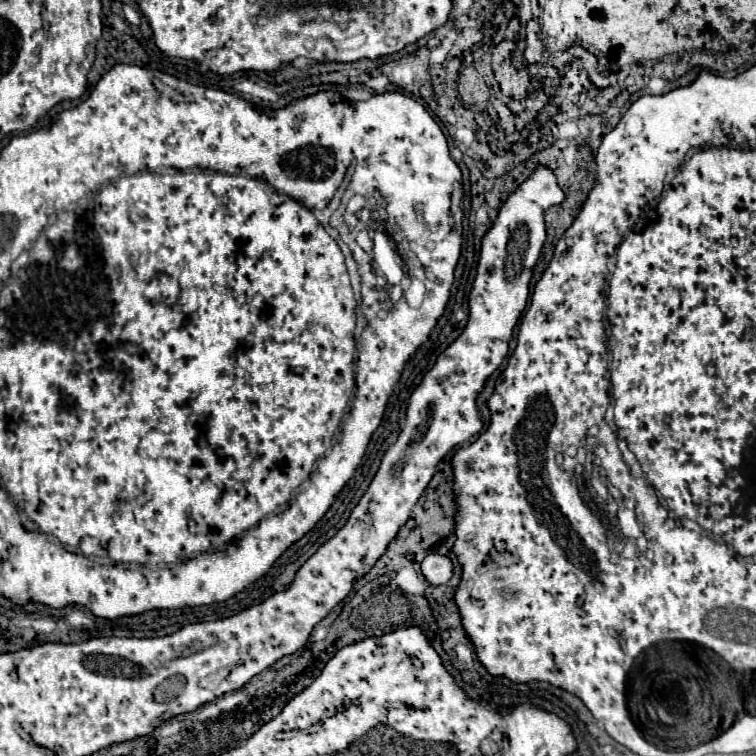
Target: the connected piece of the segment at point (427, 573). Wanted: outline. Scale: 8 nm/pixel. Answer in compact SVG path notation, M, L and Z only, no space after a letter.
M429 554L423 564L421 564L423 576L431 582L431 584L447 584L453 576L453 562L449 556L443 554Z

